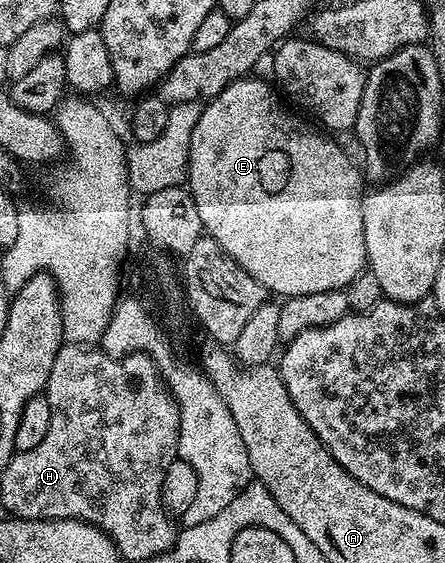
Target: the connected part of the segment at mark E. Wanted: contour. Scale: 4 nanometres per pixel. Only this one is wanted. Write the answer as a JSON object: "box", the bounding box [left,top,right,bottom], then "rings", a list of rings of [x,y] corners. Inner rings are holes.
{"box":[188,77,367,297],"rings":[[[243,77],[234,83],[229,83],[215,99],[209,100],[203,106],[200,121],[196,121],[196,129],[192,129],[188,186],[196,201],[196,209],[200,209],[203,232],[209,238],[215,239],[220,245],[220,249],[224,249],[224,253],[228,253],[228,257],[235,259],[261,287],[266,288],[267,292],[274,294],[275,291],[276,294],[282,295],[281,297],[289,297],[308,293],[341,291],[367,266],[366,246],[364,245],[364,213],[362,212],[363,172],[360,170],[359,164],[357,167],[342,152],[340,144],[330,140],[333,138],[329,134],[323,133],[321,130],[313,131],[308,124],[301,123],[293,115],[295,112],[283,102],[279,92],[269,82],[266,84],[264,80],[254,78]]]}

